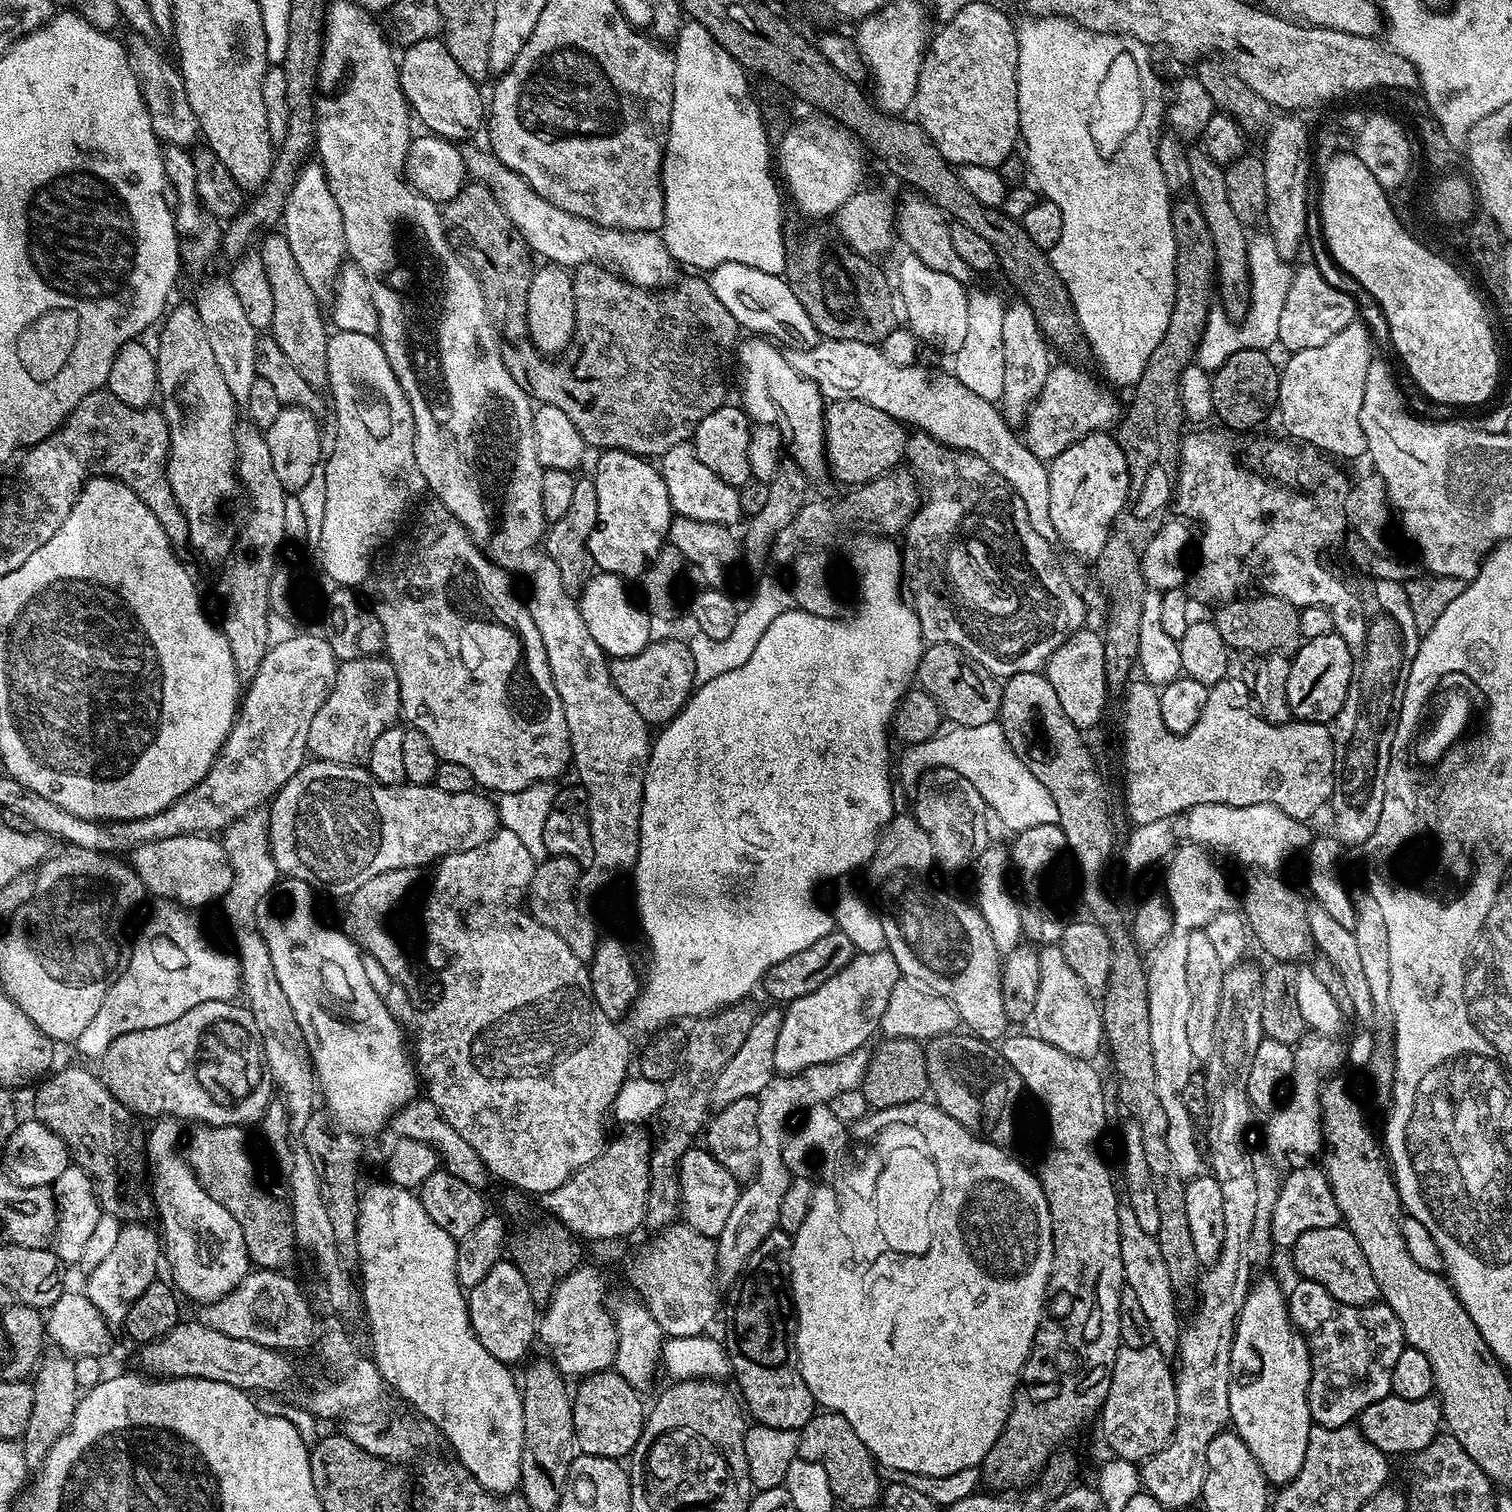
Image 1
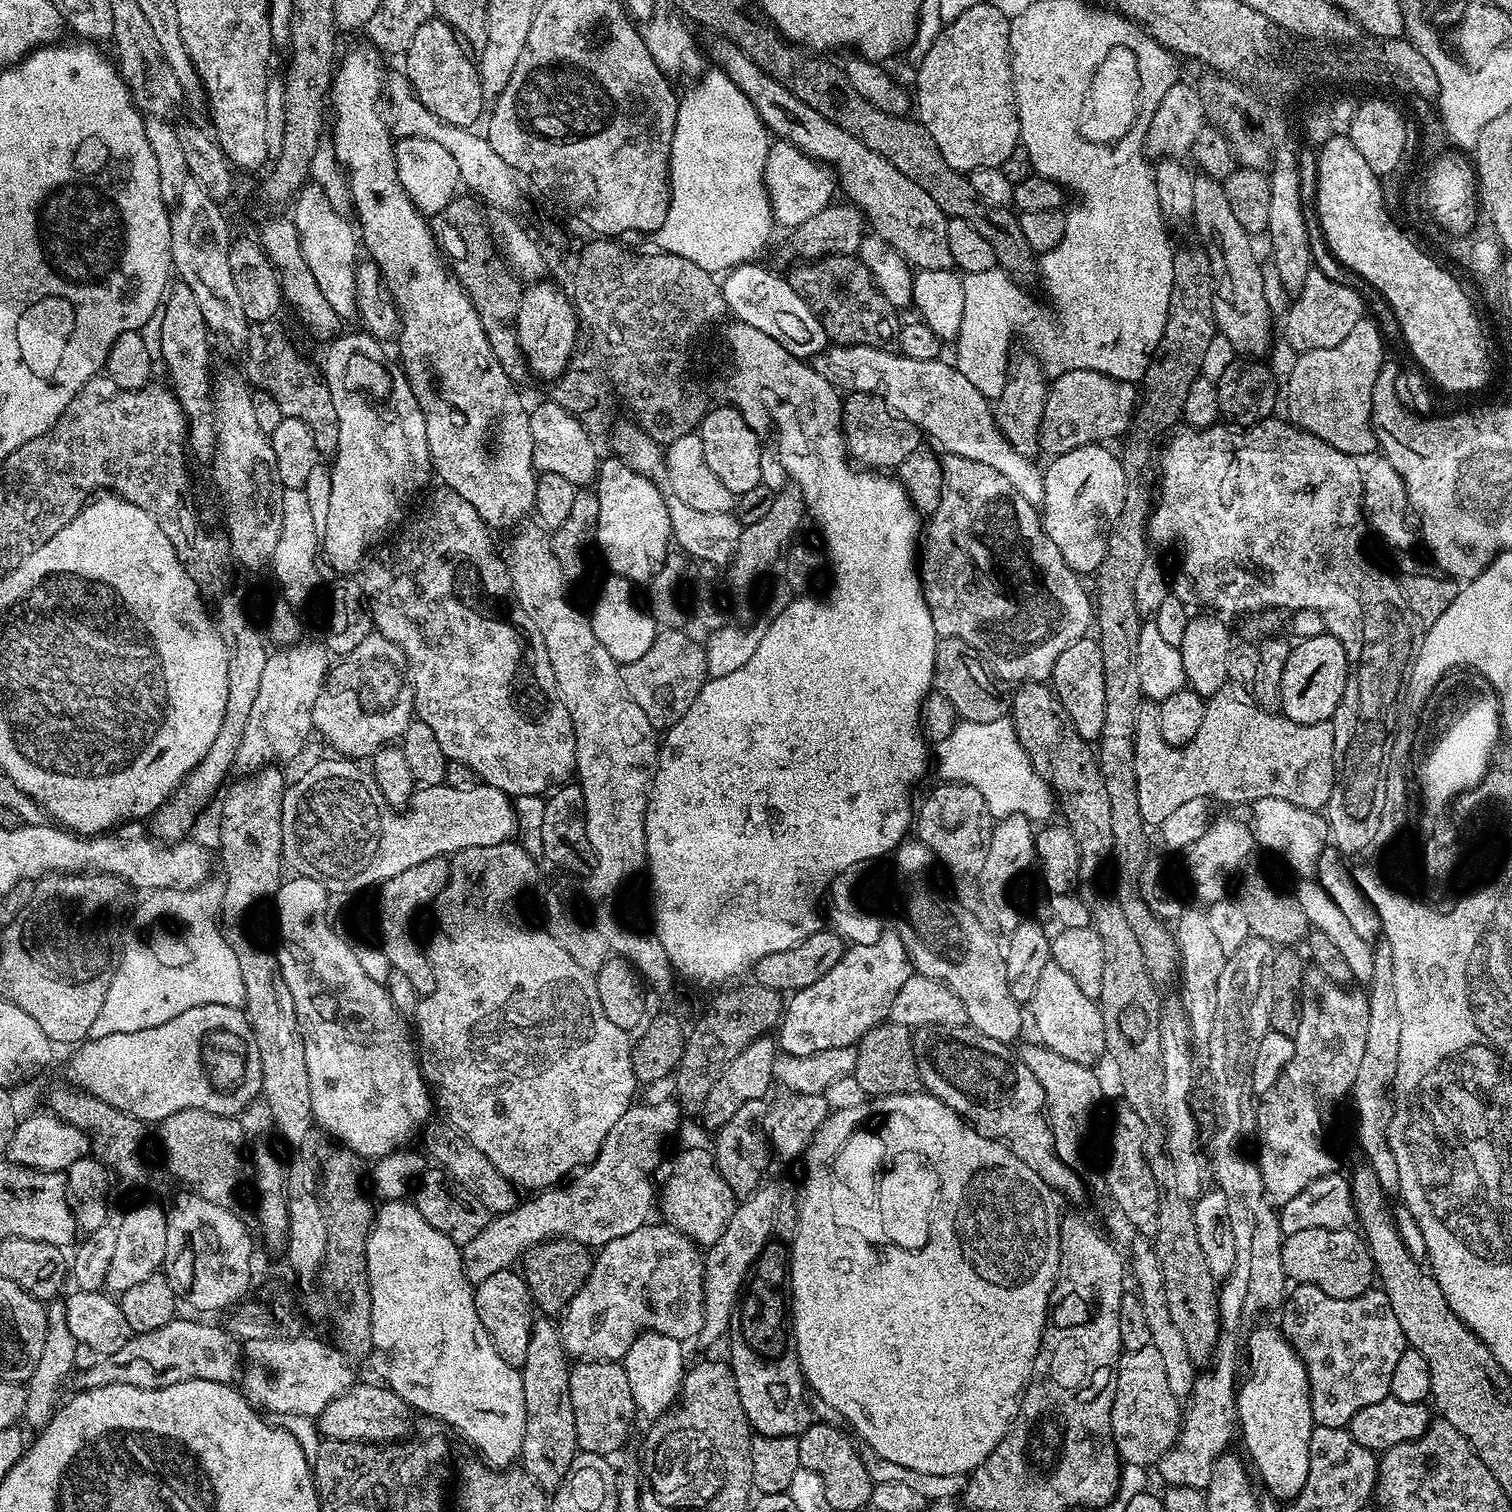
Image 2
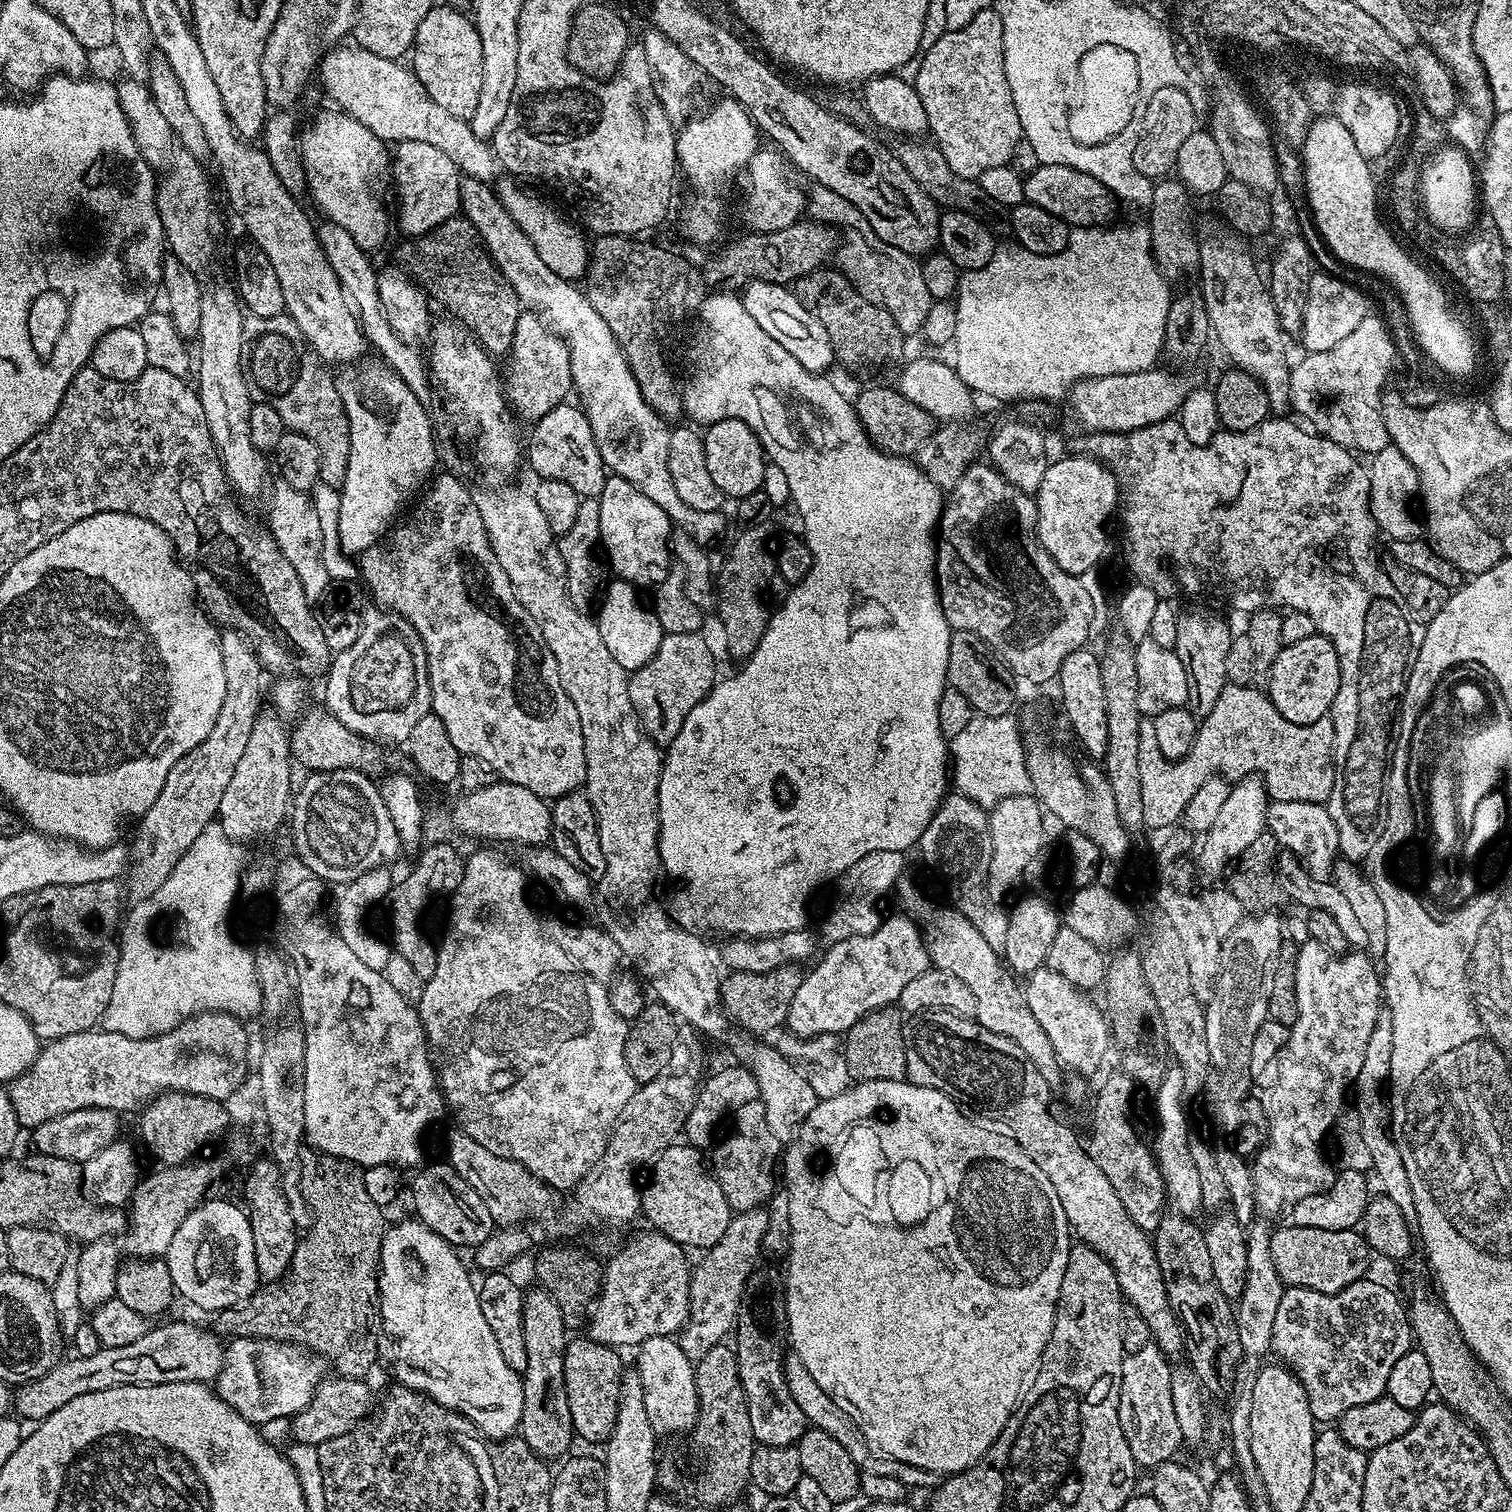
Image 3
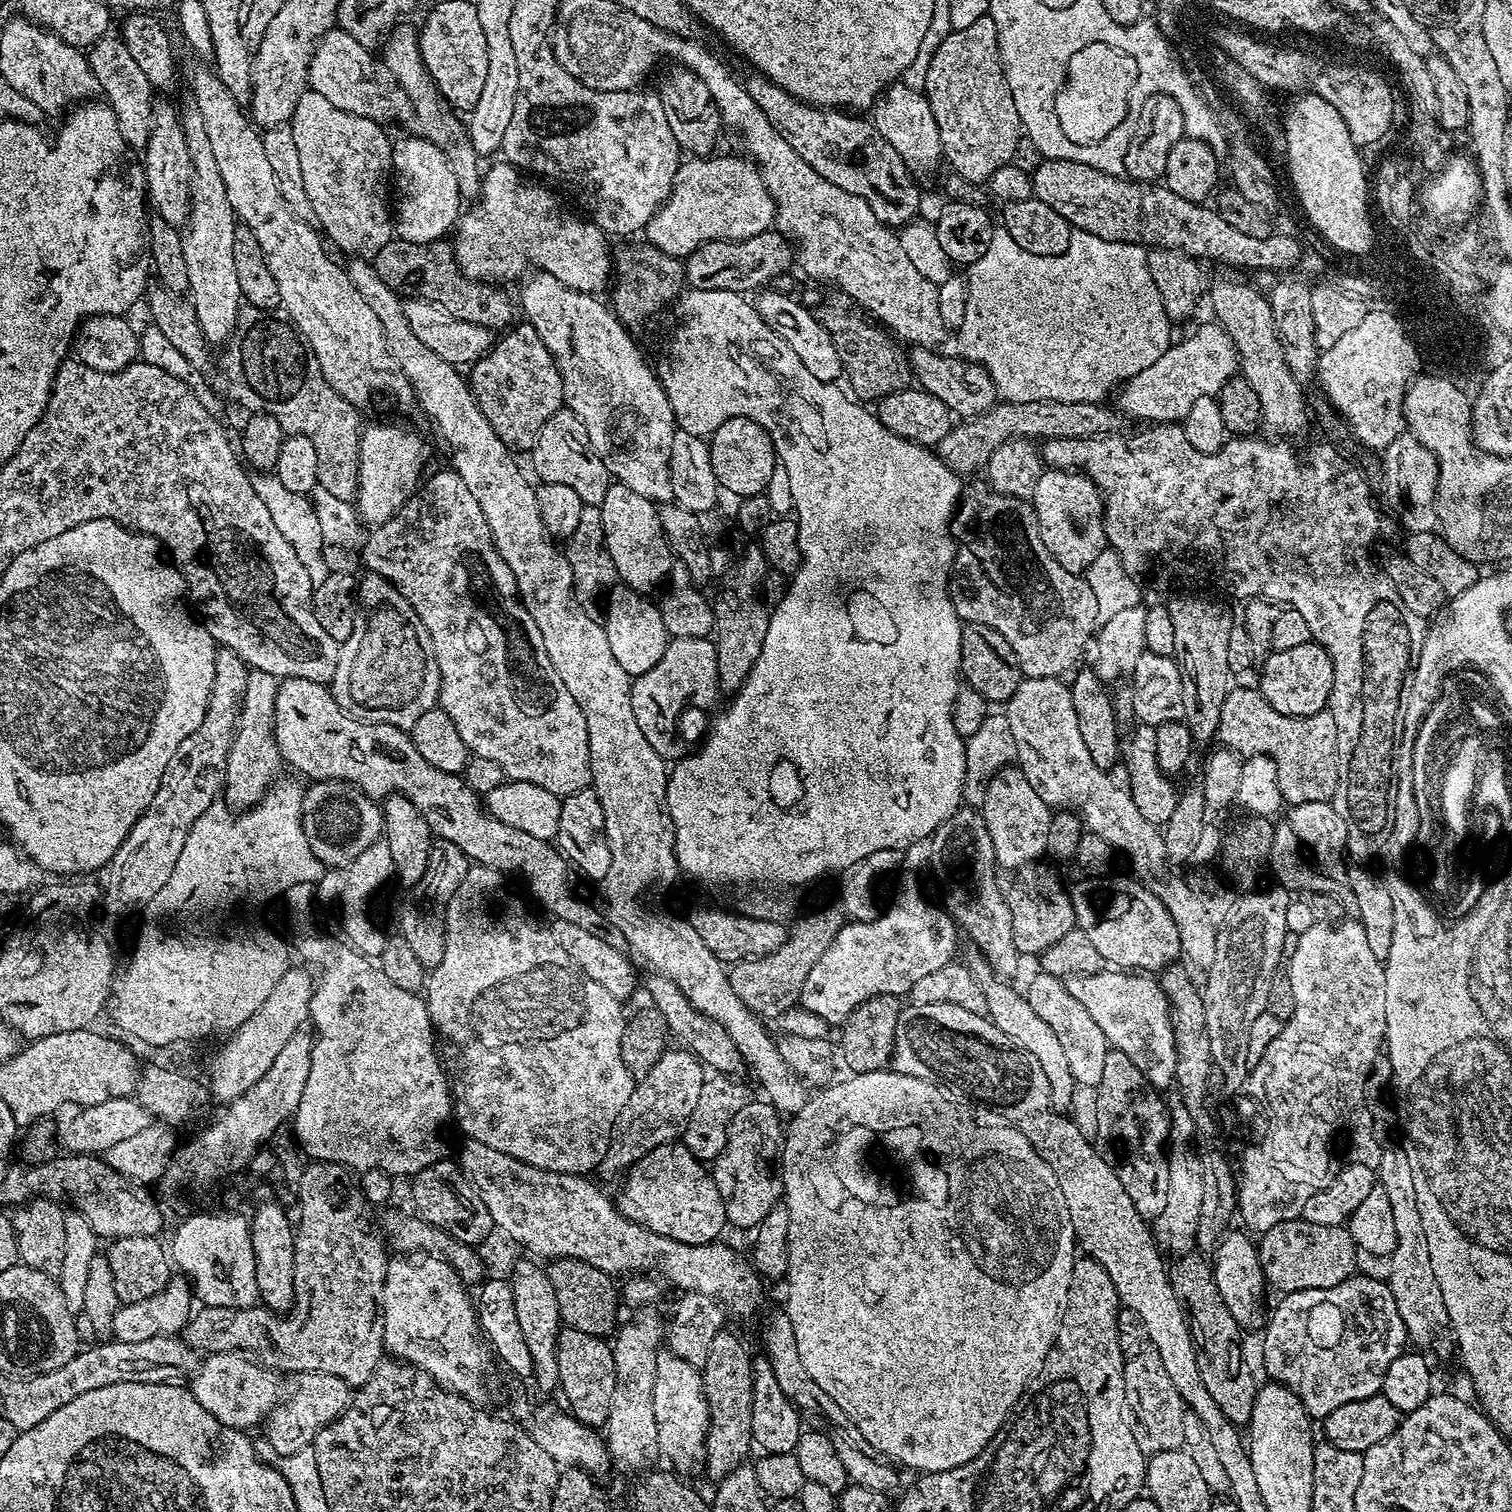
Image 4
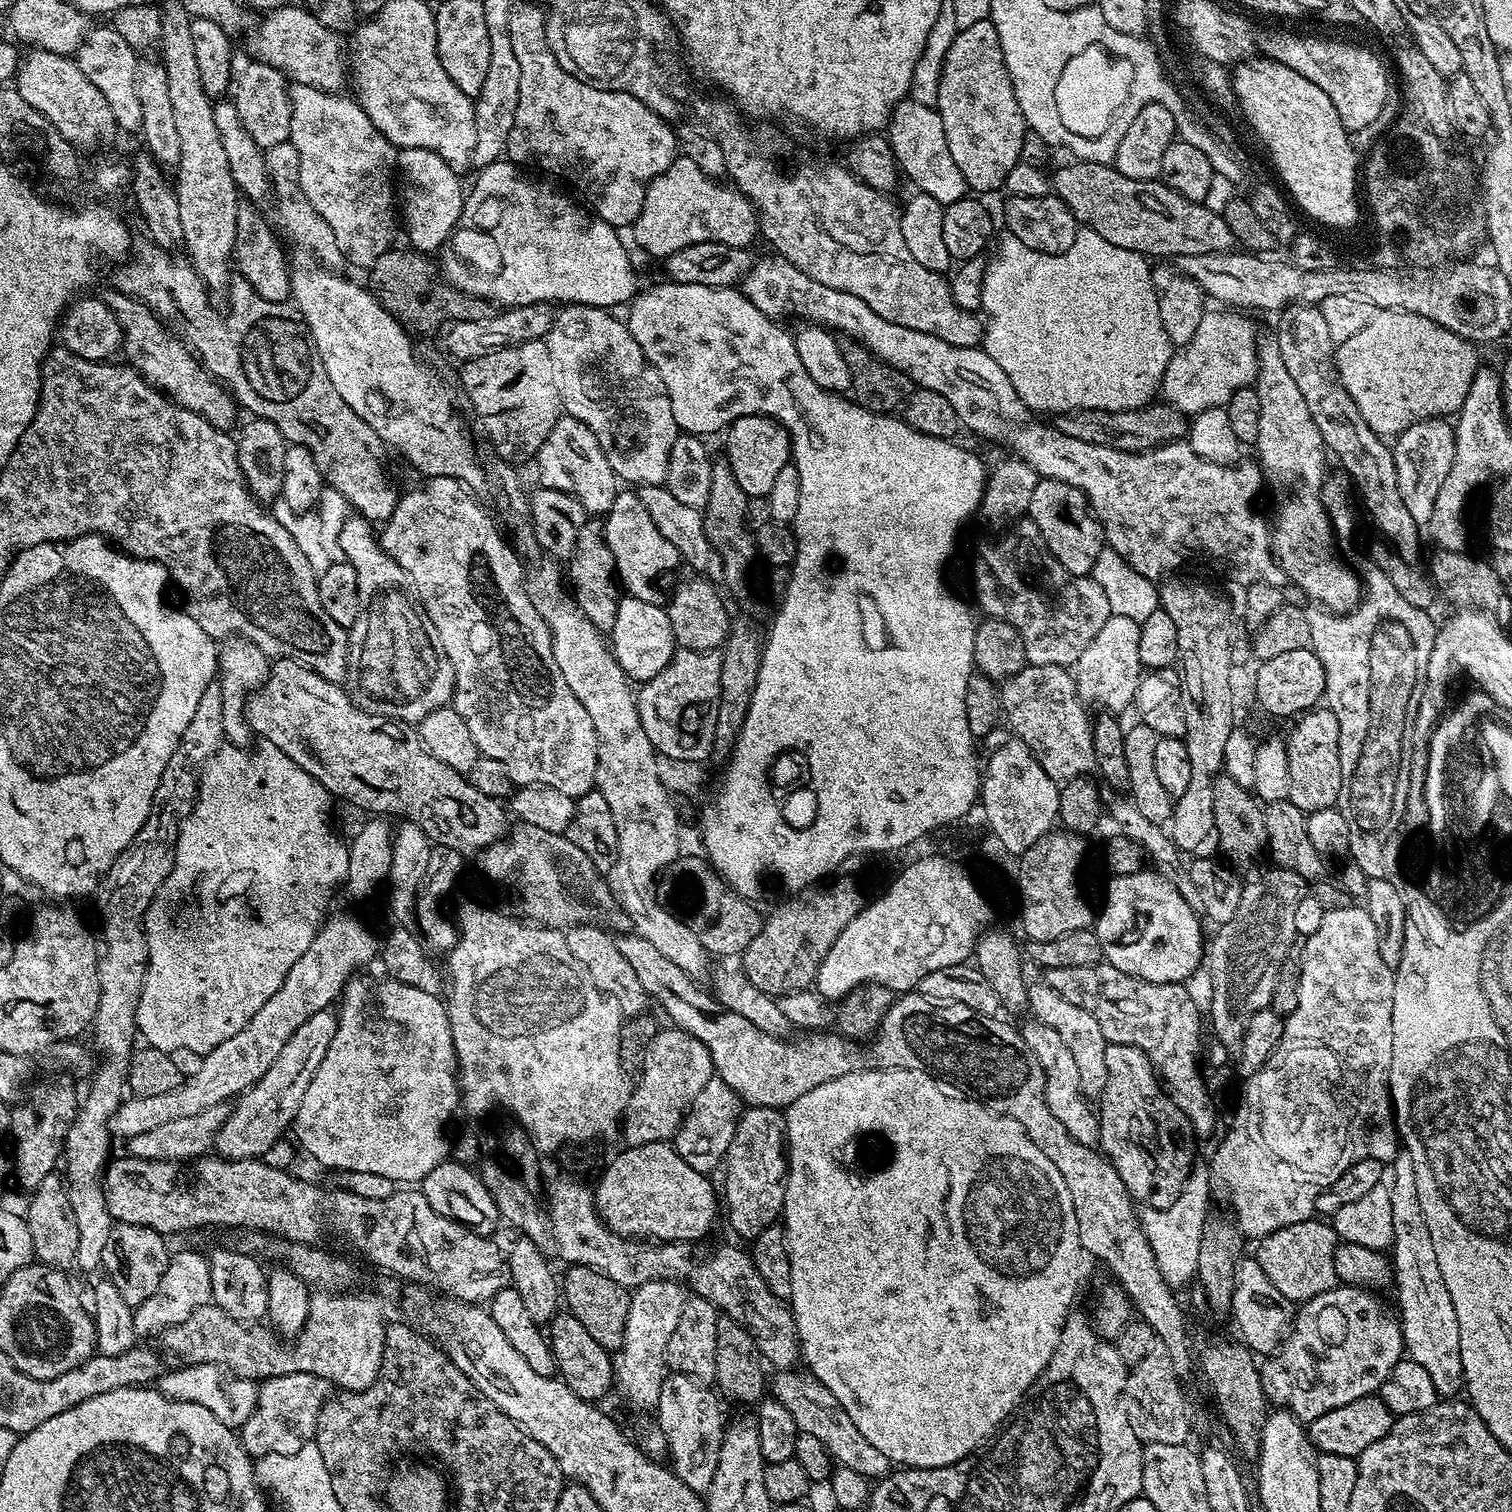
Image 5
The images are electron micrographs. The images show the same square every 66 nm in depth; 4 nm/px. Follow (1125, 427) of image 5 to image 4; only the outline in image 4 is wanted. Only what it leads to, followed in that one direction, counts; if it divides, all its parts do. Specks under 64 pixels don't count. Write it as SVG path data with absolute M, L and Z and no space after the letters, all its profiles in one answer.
M997 402L992 405L989 412L984 412L981 416L965 419L957 423L942 438L940 444L935 445L934 451L941 460L946 462L949 470L957 474L964 472L976 472L985 467L990 458L990 454L998 446L1002 446L1013 438L1027 438L1033 442L1043 442L1046 440L1061 440L1062 438L1094 438L1095 436L1111 436L1123 433L1126 417L1123 412L1115 407L1107 408L1107 403L1087 404L1086 402L1022 402L1021 404L1010 404L1007 402Z

